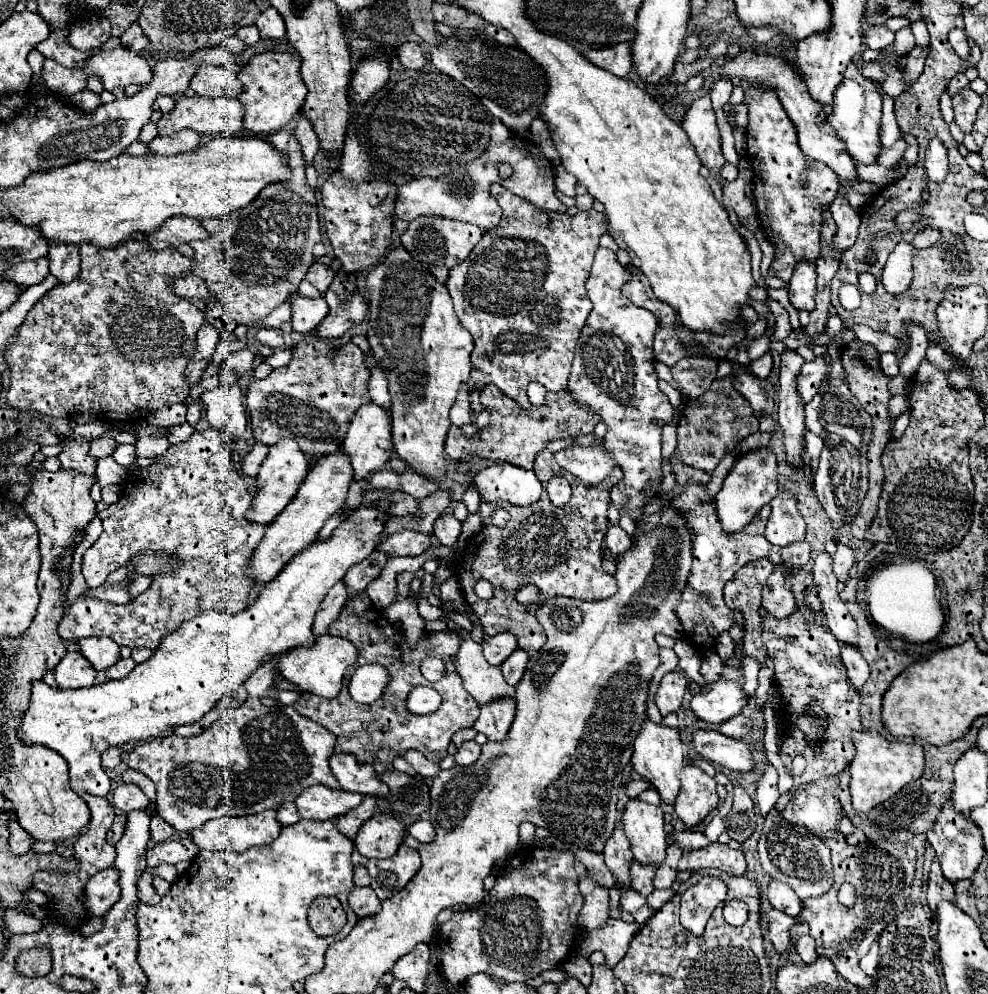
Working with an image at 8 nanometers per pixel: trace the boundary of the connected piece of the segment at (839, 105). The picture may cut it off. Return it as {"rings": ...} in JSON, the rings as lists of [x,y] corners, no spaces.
{"rings":[[[851,62],[845,70],[845,78],[839,88],[833,92],[833,112],[827,116],[827,122],[837,130],[841,140],[847,144],[849,154],[861,164],[877,164],[881,154],[881,94],[873,80],[861,76],[857,66]]]}

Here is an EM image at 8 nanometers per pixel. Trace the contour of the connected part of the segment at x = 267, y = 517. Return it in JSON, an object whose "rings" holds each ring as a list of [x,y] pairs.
{"rings":[[[279,440],[275,446],[269,448],[267,458],[263,460],[259,474],[255,478],[257,482],[257,496],[253,496],[253,506],[251,512],[247,512],[247,520],[251,520],[253,524],[269,524],[273,522],[273,518],[283,512],[283,508],[295,498],[301,482],[305,480],[309,472],[307,466],[307,458],[303,456],[301,448],[295,444],[295,440]]]}

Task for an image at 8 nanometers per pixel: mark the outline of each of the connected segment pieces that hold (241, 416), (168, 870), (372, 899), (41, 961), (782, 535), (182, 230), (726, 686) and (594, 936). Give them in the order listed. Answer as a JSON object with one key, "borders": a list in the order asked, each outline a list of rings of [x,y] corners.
{"borders":[[[[223,362],[219,366],[219,386],[199,396],[207,410],[207,422],[217,430],[243,436],[247,430],[247,414],[241,400],[241,386],[235,370]]],[[[159,866],[159,868],[153,868],[153,870],[149,868],[149,872],[151,872],[153,876],[161,876],[163,880],[167,880],[167,882],[171,882],[171,884],[173,884],[173,882],[177,880],[177,876],[179,876],[177,870],[175,870],[175,866]]],[[[369,886],[353,888],[353,892],[349,894],[349,906],[359,918],[365,918],[365,916],[373,916],[379,912],[381,900],[377,898],[373,888],[369,888]]],[[[31,948],[29,952],[19,952],[15,962],[23,976],[45,976],[51,972],[51,952],[47,952],[47,948]]],[[[779,490],[771,502],[771,516],[765,538],[775,546],[787,546],[805,538],[805,522],[797,508],[797,498],[789,490]]],[[[173,216],[159,228],[159,232],[149,232],[145,240],[151,244],[155,250],[165,250],[165,248],[177,248],[179,244],[191,242],[191,240],[203,240],[207,238],[207,230],[199,224],[195,218],[183,218],[183,216]]],[[[717,680],[713,684],[707,684],[691,698],[691,708],[699,720],[705,720],[709,724],[723,724],[729,718],[741,714],[749,700],[751,698],[741,684]]],[[[609,916],[605,926],[581,936],[577,952],[589,958],[595,950],[601,950],[607,958],[607,966],[613,968],[627,954],[629,942],[640,928],[641,926],[635,922],[623,922],[623,920],[615,920]]]]}

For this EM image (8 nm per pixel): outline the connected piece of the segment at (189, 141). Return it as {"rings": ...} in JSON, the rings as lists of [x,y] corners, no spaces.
{"rings":[[[179,130],[171,136],[157,136],[153,142],[149,142],[149,148],[155,154],[165,154],[165,156],[175,156],[175,154],[185,154],[193,152],[199,146],[199,134],[193,130]]]}

